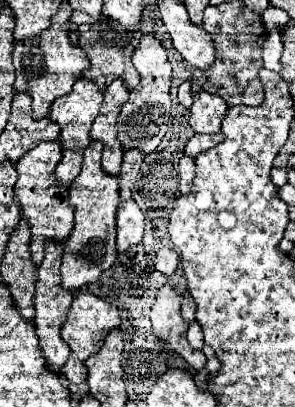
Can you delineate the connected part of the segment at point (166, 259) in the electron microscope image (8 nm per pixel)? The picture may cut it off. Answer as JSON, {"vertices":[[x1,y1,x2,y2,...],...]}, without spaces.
{"vertices":[[161,247,157,251,157,259,155,259,155,269,157,271,161,271,163,275,171,275,177,269,177,265,179,265,179,257,173,249]]}

